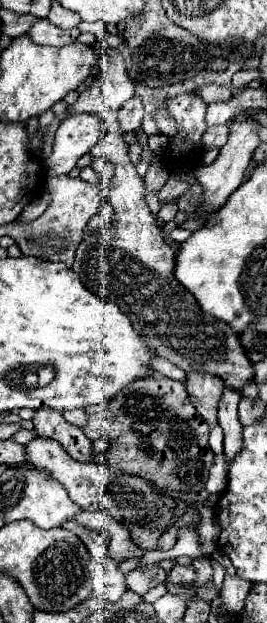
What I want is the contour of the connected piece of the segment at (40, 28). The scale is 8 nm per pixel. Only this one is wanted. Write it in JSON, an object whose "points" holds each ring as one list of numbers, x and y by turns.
{"points":[[37,19,33,23,33,27,29,29,29,37,37,43,37,45,55,45,55,47,63,47,69,45,77,39,81,31,75,29,61,29,57,25,53,25,49,19]]}

